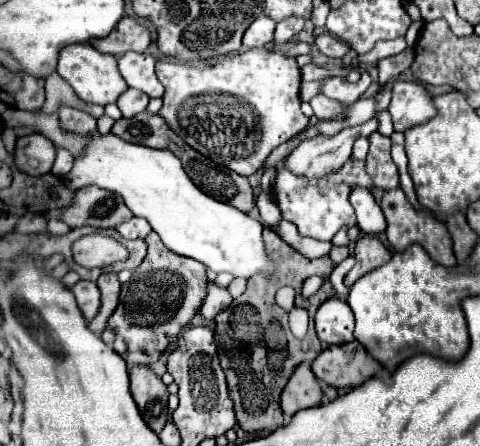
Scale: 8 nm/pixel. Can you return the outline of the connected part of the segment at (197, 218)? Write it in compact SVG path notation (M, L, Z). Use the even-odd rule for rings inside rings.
M68 106L58 110L58 116L64 130L76 134L92 134L92 142L88 144L84 156L74 160L74 168L66 176L66 184L70 190L94 184L120 194L126 206L134 212L134 216L142 216L150 222L152 230L162 238L168 250L180 256L194 258L216 274L264 274L268 278L276 274L276 264L266 254L262 242L262 224L240 212L238 208L206 196L188 178L182 168L182 162L174 154L170 154L168 150L154 150L130 144L114 134L102 136L96 130L96 118L86 112L72 110Z

